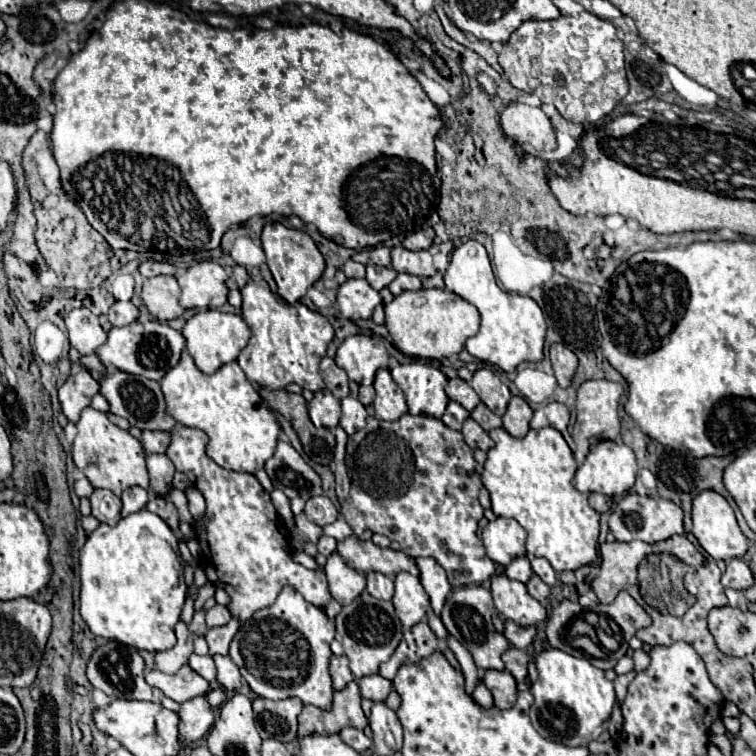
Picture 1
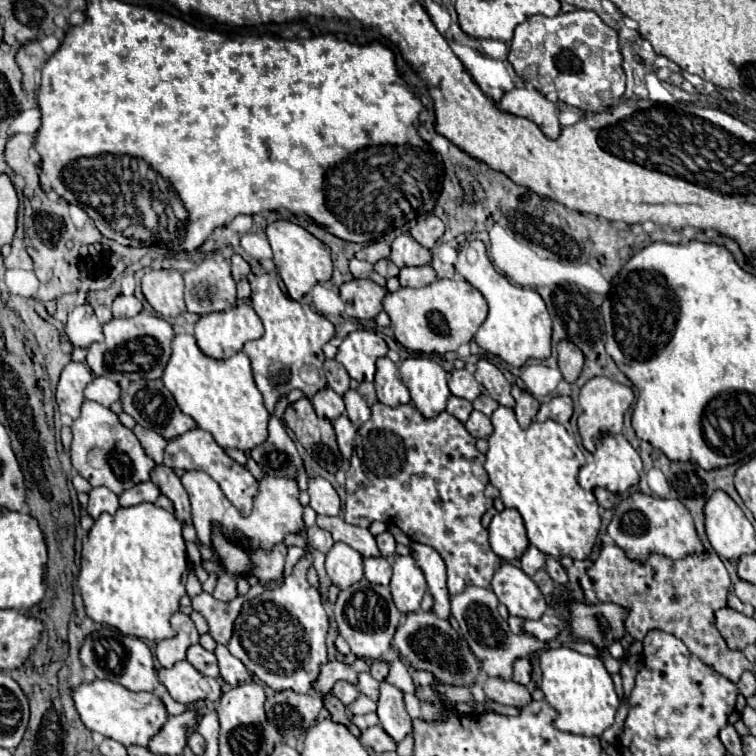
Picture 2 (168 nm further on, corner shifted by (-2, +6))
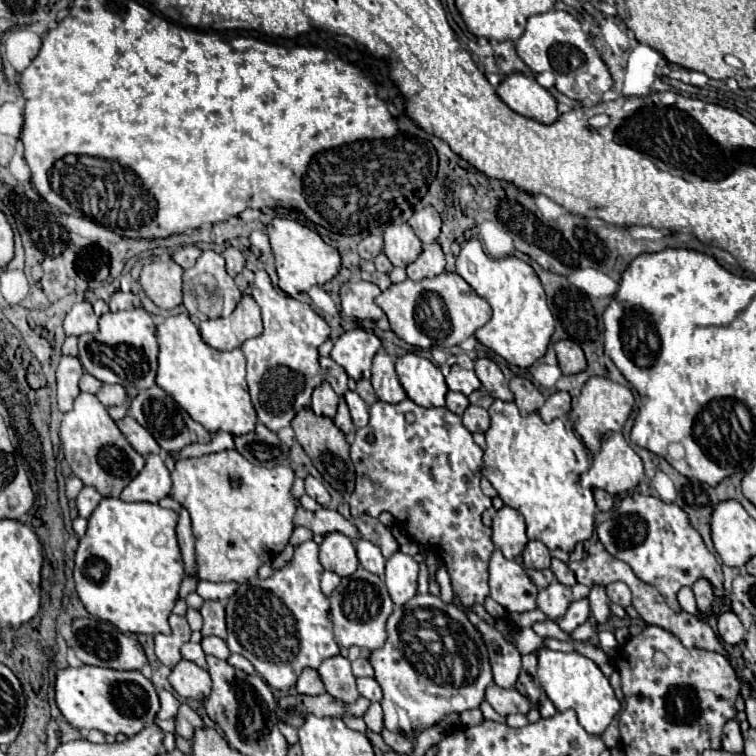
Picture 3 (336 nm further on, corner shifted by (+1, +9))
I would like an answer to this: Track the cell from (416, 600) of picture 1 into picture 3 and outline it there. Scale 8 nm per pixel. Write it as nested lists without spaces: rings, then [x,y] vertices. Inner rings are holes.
[[[393,554],[385,564],[385,582],[395,606],[403,606],[417,594],[419,564],[407,554]]]

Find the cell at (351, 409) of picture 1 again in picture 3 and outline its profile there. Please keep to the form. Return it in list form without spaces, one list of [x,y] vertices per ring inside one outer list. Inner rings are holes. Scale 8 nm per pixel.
[[[347,390],[347,392],[343,394],[343,398],[345,398],[347,406],[349,406],[351,420],[353,420],[355,428],[365,426],[365,424],[369,422],[369,406],[359,398],[359,394],[357,394],[357,392],[351,392],[351,390]]]

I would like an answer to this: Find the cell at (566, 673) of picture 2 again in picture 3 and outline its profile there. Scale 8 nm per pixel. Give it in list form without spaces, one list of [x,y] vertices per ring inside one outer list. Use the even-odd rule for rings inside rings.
[[[541,648],[537,678],[539,678],[545,694],[555,704],[555,708],[559,712],[569,710],[569,708],[575,710],[579,724],[589,734],[601,734],[611,724],[613,716],[621,710],[621,704],[615,698],[613,688],[611,688],[609,680],[603,676],[603,672],[599,670],[599,666],[579,652],[555,652],[549,648]]]

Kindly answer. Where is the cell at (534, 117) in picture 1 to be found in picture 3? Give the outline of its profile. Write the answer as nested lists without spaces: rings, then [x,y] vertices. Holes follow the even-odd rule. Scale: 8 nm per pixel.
[[[511,74],[499,84],[497,94],[511,110],[541,124],[553,124],[559,118],[555,98],[549,90],[541,88],[535,78]]]

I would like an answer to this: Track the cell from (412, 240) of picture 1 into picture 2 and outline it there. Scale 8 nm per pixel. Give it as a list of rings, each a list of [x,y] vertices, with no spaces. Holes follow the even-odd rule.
[[[430,215],[430,217],[422,219],[422,221],[418,221],[418,225],[410,229],[410,235],[412,235],[420,245],[432,249],[432,247],[436,245],[436,241],[444,235],[444,223],[442,223],[440,217]]]

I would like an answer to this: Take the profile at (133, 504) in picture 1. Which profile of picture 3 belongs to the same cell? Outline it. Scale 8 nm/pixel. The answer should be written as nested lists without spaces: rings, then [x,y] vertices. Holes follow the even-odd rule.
[[[157,454],[147,456],[145,468],[127,484],[121,492],[123,502],[159,502],[169,496],[171,478],[169,470],[163,464],[163,458]]]

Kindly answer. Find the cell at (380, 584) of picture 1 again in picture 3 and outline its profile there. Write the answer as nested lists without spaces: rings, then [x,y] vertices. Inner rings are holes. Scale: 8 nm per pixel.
[[[363,538],[357,542],[355,548],[357,548],[357,558],[359,558],[361,566],[363,566],[365,570],[377,574],[377,576],[383,576],[383,570],[385,570],[385,558],[383,558],[381,550],[379,550],[373,542],[363,540]]]

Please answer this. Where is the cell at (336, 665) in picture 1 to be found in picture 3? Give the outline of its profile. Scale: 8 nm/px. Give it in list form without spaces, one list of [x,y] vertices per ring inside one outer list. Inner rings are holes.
[[[303,670],[303,674],[297,680],[297,692],[299,694],[309,694],[309,696],[325,694],[325,686],[321,682],[319,672],[317,670]]]

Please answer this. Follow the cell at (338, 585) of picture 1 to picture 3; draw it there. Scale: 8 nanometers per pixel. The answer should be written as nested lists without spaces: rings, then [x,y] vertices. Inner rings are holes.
[[[339,532],[325,536],[323,544],[319,546],[319,562],[325,570],[335,572],[341,578],[353,574],[359,568],[359,558],[355,554],[353,542]]]

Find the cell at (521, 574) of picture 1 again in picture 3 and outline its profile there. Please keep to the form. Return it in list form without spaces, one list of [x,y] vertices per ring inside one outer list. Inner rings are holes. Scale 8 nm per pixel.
[[[531,540],[523,550],[523,566],[527,570],[543,570],[549,568],[551,554],[549,548],[541,540]]]

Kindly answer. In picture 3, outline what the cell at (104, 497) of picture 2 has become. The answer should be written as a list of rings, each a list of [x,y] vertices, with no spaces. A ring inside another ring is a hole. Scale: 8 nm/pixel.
[[[85,486],[79,496],[77,496],[77,510],[79,510],[79,516],[83,518],[89,518],[91,512],[97,508],[97,504],[101,502],[101,494],[93,488],[93,486]]]

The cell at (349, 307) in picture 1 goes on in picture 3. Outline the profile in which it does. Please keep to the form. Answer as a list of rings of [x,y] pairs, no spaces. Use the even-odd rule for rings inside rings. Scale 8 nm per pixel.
[[[357,280],[341,286],[341,312],[355,320],[379,320],[383,310],[375,304],[381,290],[373,282]]]

